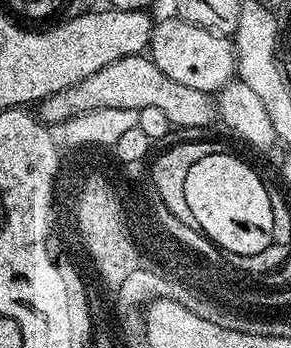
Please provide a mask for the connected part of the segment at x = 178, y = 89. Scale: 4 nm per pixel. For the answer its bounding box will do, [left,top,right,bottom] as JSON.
[37,55,218,128]

